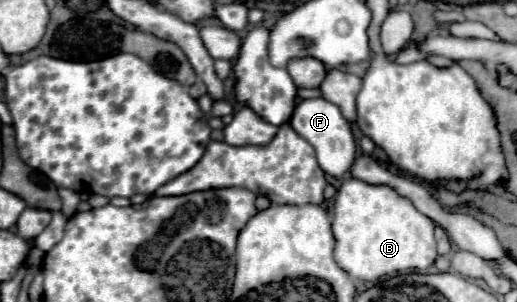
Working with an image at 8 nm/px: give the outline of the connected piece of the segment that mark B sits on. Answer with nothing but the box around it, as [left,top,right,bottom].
[332,177,438,281]

